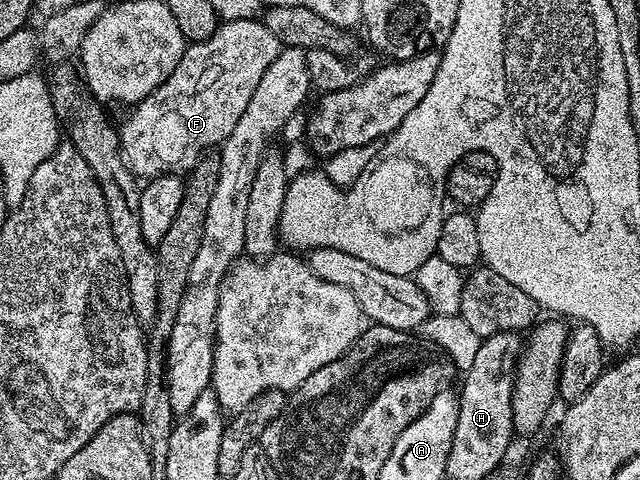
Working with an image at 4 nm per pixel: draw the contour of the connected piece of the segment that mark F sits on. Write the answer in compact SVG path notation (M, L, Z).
M251 17L221 21L206 41L186 44L179 63L175 63L175 71L171 71L151 95L132 106L128 110L129 118L119 125L121 154L125 156L129 170L141 179L157 177L160 173L181 175L192 169L206 151L220 147L227 135L235 131L235 123L239 123L243 111L247 111L247 103L251 103L251 95L255 95L255 87L259 87L259 79L263 79L263 71L275 63L282 48L279 39L267 31L264 20Z

